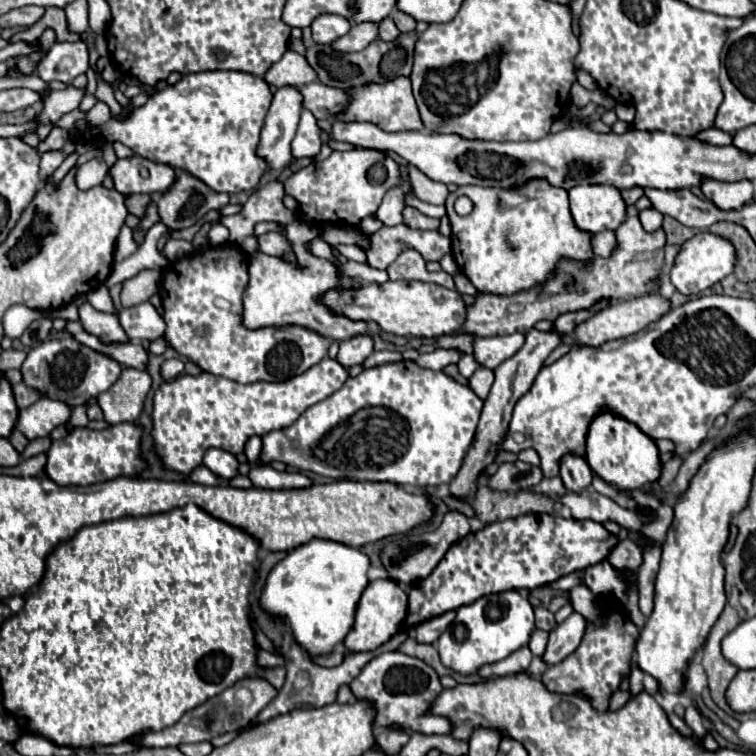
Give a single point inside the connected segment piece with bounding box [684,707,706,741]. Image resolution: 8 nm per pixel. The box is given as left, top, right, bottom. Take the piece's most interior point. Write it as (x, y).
(693, 720)

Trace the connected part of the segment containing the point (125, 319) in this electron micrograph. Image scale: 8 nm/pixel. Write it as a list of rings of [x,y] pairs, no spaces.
[[[146,301],[138,307],[120,311],[120,325],[124,327],[130,341],[156,341],[166,339],[166,321],[162,315]]]

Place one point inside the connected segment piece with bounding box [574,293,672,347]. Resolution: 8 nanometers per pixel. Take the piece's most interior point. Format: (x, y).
(623, 318)

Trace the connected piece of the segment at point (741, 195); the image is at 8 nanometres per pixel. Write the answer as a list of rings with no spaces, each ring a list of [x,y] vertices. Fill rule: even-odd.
[[[704,181],[700,185],[706,199],[710,199],[720,209],[736,209],[752,201],[752,183],[750,181]]]

